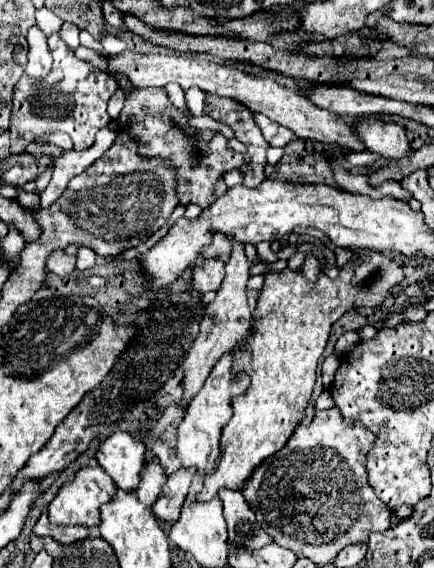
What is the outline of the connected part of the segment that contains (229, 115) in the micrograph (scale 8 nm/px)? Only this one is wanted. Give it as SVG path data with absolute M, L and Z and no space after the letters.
M208 95L204 99L204 115L228 125L236 139L240 139L248 151L256 151L256 157L252 163L256 163L256 171L244 173L244 185L256 187L264 179L264 167L266 167L266 151L270 143L262 137L262 131L258 123L254 121L254 115L248 107L242 103L236 103L234 99L224 99L220 95Z

